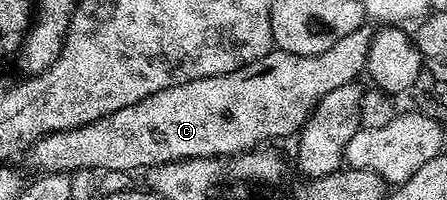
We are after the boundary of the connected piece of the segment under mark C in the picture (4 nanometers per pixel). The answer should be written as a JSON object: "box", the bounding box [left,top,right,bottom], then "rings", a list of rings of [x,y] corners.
{"box":[27,27,371,174],"rings":[[[362,27],[343,35],[343,39],[327,47],[327,51],[318,57],[271,51],[266,57],[247,63],[242,69],[164,89],[131,107],[123,107],[111,115],[100,117],[97,121],[41,137],[29,146],[27,158],[41,173],[72,174],[78,169],[96,171],[103,168],[136,171],[140,165],[152,167],[167,161],[182,161],[184,157],[224,158],[226,155],[236,155],[264,146],[272,142],[269,141],[272,137],[292,138],[300,134],[306,119],[313,114],[313,108],[319,99],[323,99],[323,95],[327,95],[327,91],[335,91],[335,87],[343,87],[343,83],[348,81],[357,81],[360,73],[362,76],[366,72],[365,60],[369,54],[371,36],[367,29]]]}

